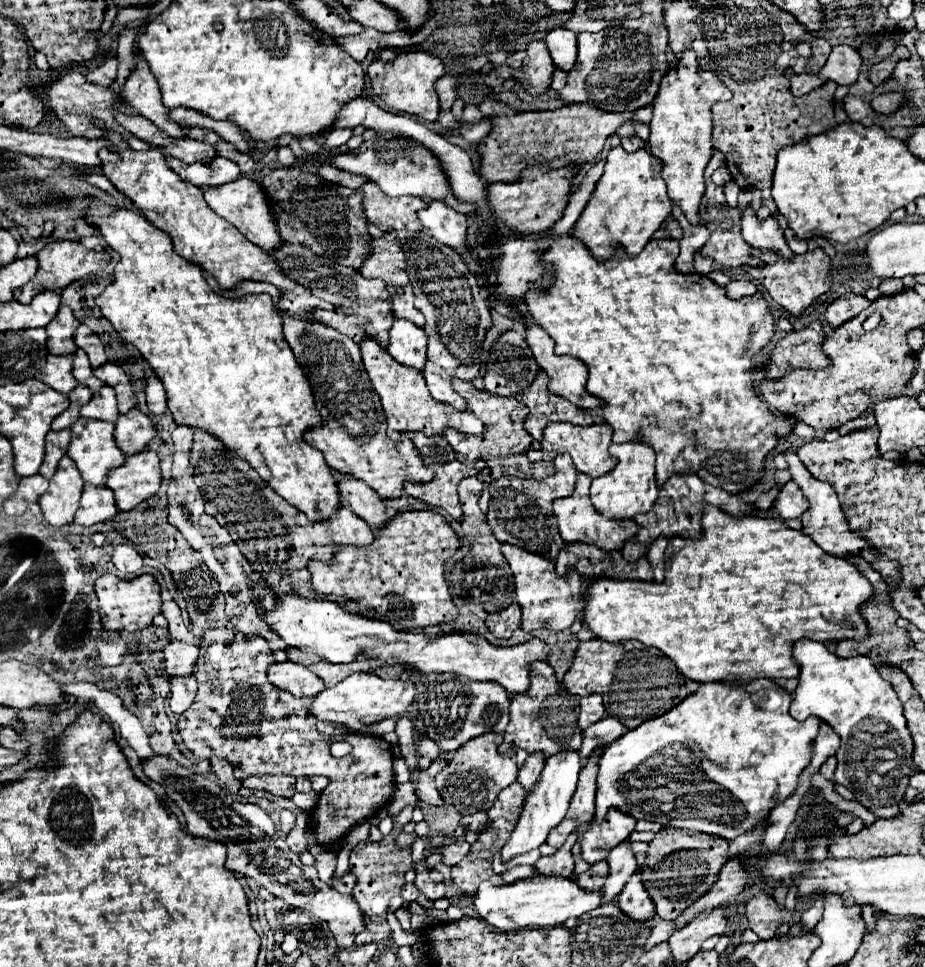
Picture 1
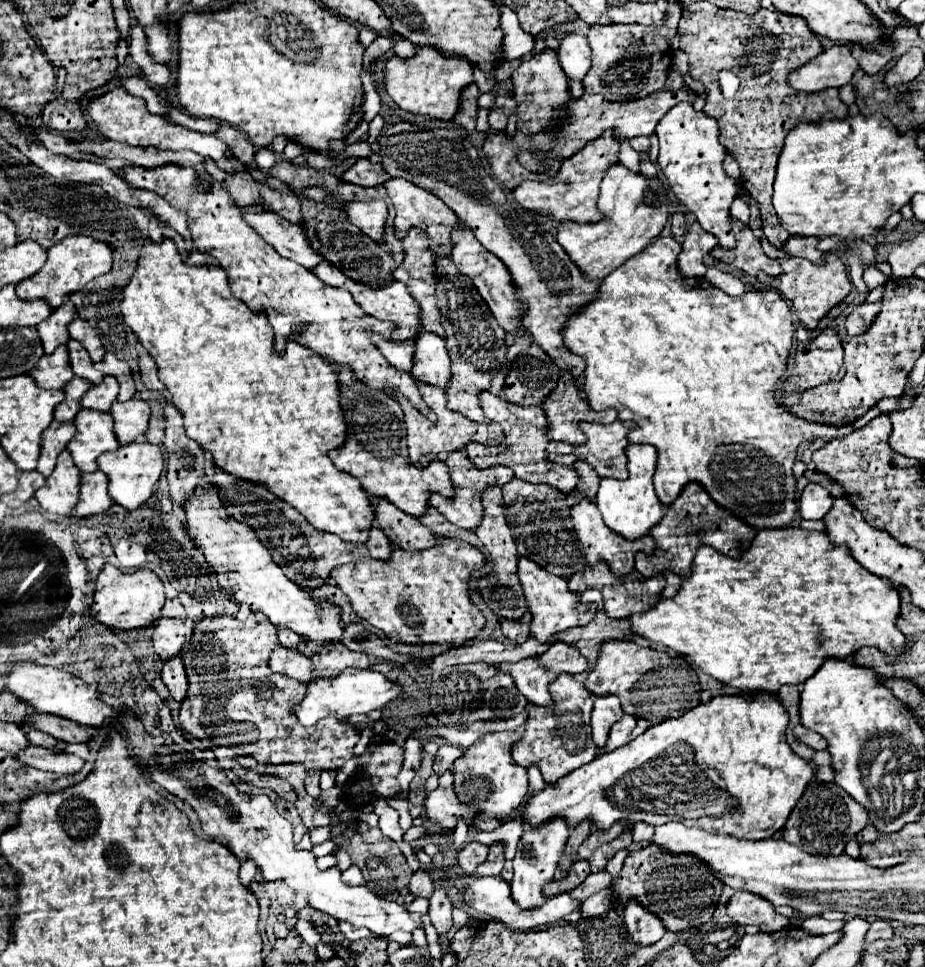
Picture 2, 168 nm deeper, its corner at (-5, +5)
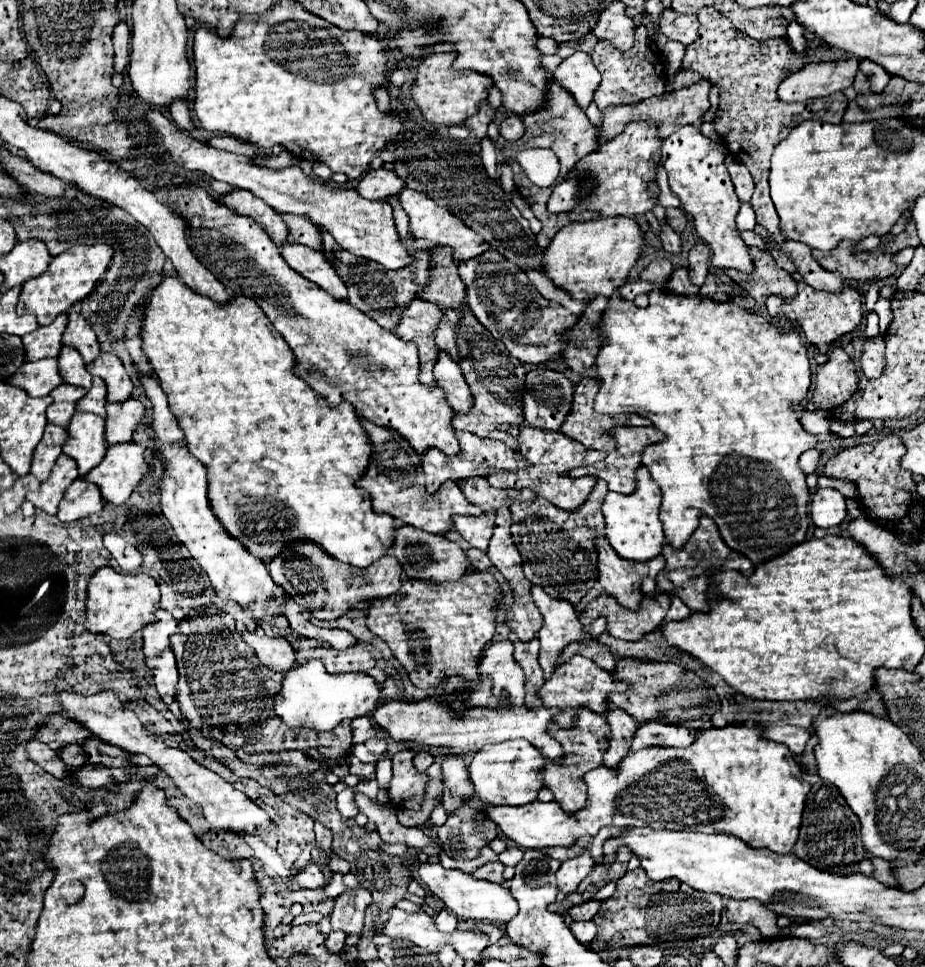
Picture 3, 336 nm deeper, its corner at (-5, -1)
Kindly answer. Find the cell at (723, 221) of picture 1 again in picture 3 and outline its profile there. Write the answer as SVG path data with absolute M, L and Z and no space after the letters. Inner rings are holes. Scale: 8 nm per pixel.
M753 247L751 257L755 261L755 269L751 275L739 273L735 269L727 269L725 275L729 275L739 287L743 287L747 295L753 297L759 305L765 305L769 295L777 295L781 299L795 297L797 293L795 279L785 269L777 267L771 253Z

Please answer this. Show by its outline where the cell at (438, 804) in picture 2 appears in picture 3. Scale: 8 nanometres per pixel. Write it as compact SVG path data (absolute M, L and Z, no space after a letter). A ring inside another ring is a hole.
M463 805L447 817L447 823L437 829L439 845L453 859L475 859L483 847L487 847L497 835L497 827L491 821L477 823L477 811Z

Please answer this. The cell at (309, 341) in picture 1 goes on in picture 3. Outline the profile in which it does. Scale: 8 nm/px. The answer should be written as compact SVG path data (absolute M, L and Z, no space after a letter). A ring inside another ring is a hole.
M361 419L363 427L367 429L371 443L373 443L373 455L369 463L369 471L357 481L359 487L369 491L373 499L373 511L375 513L387 513L395 519L401 519L403 523L417 527L427 533L443 535L453 529L453 515L479 515L481 507L473 507L457 483L447 481L435 495L429 495L425 491L425 477L421 469L421 457L411 451L411 445L395 431L387 427L377 427L365 419Z

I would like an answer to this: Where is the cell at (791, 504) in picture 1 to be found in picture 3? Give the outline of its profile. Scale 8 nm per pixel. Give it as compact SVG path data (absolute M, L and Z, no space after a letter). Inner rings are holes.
M819 489L813 495L811 503L811 519L817 527L835 527L847 519L845 497L835 489Z

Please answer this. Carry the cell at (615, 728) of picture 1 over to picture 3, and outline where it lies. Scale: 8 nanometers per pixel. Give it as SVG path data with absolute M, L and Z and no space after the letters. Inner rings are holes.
M649 721L635 731L631 749L639 751L645 747L687 747L695 741L697 731L677 725L667 725L661 721Z

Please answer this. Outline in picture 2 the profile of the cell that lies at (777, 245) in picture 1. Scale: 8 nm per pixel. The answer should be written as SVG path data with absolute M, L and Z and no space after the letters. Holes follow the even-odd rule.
M791 235L787 239L787 243L783 243L781 251L785 251L791 257L803 257L803 259L809 259L811 263L819 263L823 253L817 251L815 245L817 245L817 239L815 237L811 237L811 239L799 239L799 237Z

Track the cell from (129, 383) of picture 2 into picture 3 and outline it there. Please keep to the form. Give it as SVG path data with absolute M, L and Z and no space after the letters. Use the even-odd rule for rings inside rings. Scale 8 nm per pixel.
M101 351L99 357L87 365L87 371L105 381L109 403L121 403L131 397L133 383L129 379L129 375L125 373L123 363L113 353Z

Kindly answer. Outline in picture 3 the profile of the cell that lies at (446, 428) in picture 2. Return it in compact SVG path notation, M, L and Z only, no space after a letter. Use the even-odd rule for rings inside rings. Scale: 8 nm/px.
M457 431L457 437L461 441L461 453L455 457L447 457L445 453L441 453L439 449L431 449L423 455L423 471L427 477L427 493L435 493L439 489L439 485L443 485L445 481L463 481L469 477L487 477L491 473L491 469L497 471L515 471L517 469L517 459L519 453L511 451L503 441L493 441L493 439L481 439L473 433L467 431Z

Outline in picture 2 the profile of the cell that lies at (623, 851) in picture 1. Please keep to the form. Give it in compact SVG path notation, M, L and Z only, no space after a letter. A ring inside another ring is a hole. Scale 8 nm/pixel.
M611 887L591 895L591 899L587 899L583 905L581 905L581 915L583 917L599 917L599 915L605 915L609 909L607 909L607 891L611 891Z

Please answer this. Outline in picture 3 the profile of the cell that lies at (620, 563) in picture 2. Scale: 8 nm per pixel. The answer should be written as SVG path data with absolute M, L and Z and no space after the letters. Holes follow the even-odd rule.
M601 537L595 545L599 553L599 583L605 587L605 593L615 597L619 605L637 611L643 597L641 579L655 577L665 567L665 559L655 557L645 563L635 563L621 559L605 537Z

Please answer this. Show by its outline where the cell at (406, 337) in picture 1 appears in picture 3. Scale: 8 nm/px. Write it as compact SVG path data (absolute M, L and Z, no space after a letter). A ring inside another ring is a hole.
M441 353L433 373L435 373L435 379L439 381L439 387L445 391L449 405L459 413L469 413L473 405L473 397L471 397L469 385L463 379L459 365L447 353Z

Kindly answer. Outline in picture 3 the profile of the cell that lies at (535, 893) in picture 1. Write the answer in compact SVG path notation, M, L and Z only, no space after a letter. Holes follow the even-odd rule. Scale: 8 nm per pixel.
M423 863L419 865L419 881L437 895L445 907L457 917L457 919L471 919L471 921L491 921L491 923L507 923L515 917L515 905L509 889L503 885L491 883L491 881L479 881L459 869L443 869L441 865Z

